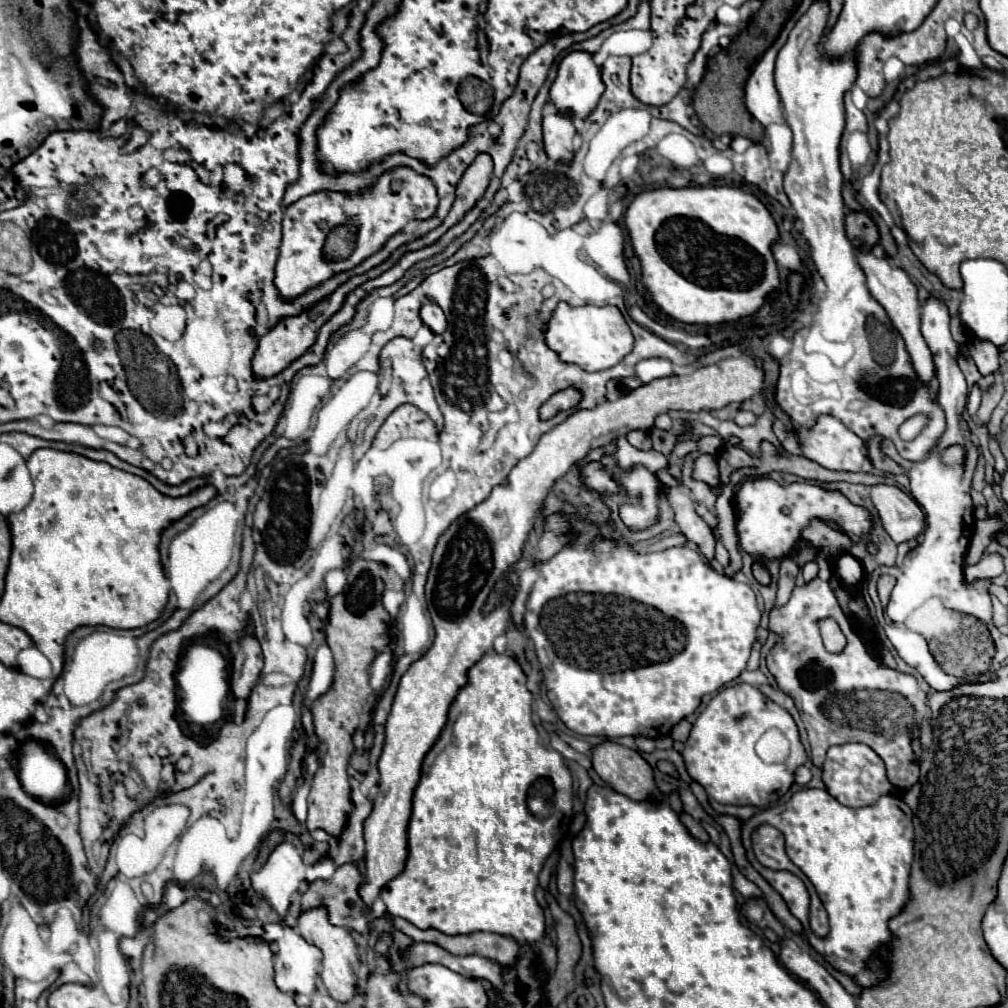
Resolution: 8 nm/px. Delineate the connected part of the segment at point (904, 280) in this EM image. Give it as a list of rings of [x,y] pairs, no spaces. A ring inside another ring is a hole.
[[[856,250],[856,260],[858,260],[858,266],[862,268],[862,272],[866,274],[866,286],[870,290],[870,294],[886,310],[894,328],[904,338],[904,344],[912,358],[912,366],[914,366],[914,372],[918,374],[918,380],[928,384],[934,376],[934,360],[920,334],[920,302],[918,302],[916,286],[908,280],[908,274],[904,270],[892,268],[886,258],[876,258],[874,254],[870,254],[870,250]]]

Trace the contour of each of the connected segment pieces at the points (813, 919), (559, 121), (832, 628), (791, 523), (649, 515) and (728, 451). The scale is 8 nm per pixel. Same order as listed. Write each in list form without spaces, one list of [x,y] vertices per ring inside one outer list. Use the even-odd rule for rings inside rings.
[[[796,868],[796,876],[802,878],[807,890],[810,890],[810,896],[812,896],[812,904],[810,904],[810,926],[812,926],[812,930],[814,930],[818,936],[824,938],[824,936],[828,934],[828,916],[826,916],[826,910],[824,910],[824,906],[820,904],[820,898],[818,898],[818,894],[814,892],[812,883],[798,868]]]
[[[548,112],[544,114],[544,148],[546,154],[554,160],[570,160],[574,156],[574,118],[566,112]]]
[[[824,618],[824,620],[818,622],[818,626],[820,626],[820,634],[824,638],[826,650],[842,652],[844,646],[846,646],[846,638],[844,638],[840,626],[834,622],[834,618]]]
[[[768,476],[746,480],[736,492],[734,500],[736,512],[736,532],[738,542],[746,554],[754,560],[764,558],[766,562],[780,560],[790,556],[800,546],[800,534],[814,518],[834,524],[836,530],[854,536],[866,536],[872,532],[872,514],[864,506],[854,506],[840,490],[826,490],[818,484],[788,484],[782,486]],[[782,508],[790,508],[790,514],[784,514]]]
[[[636,464],[630,472],[612,468],[612,474],[622,482],[628,496],[638,498],[638,504],[628,504],[620,508],[620,516],[624,524],[634,531],[640,531],[658,522],[658,478],[648,472],[642,464]]]
[[[724,448],[718,452],[718,466],[720,466],[720,478],[722,482],[728,482],[730,474],[742,466],[754,466],[754,460],[750,454],[746,454],[740,448]]]

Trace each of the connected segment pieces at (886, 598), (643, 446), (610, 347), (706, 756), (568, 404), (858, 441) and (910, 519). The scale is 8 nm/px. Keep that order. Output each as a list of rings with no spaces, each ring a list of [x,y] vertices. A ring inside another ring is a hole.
[[[888,574],[880,576],[880,580],[878,580],[878,594],[880,594],[880,600],[882,600],[884,606],[888,606],[894,586],[896,586],[896,578],[894,576],[888,576]]]
[[[632,430],[628,436],[628,442],[640,450],[650,450],[650,436],[642,430]]]
[[[558,302],[556,310],[552,310],[550,320],[544,324],[544,342],[550,350],[558,354],[558,358],[566,364],[576,364],[586,372],[606,370],[616,366],[620,360],[630,354],[634,348],[634,336],[630,334],[630,328],[622,316],[622,312],[616,306],[570,306],[566,302]]]
[[[750,684],[728,686],[710,700],[706,710],[694,722],[682,756],[690,778],[702,784],[712,800],[720,804],[758,808],[772,806],[772,794],[784,796],[794,782],[796,768],[806,762],[806,750],[800,742],[794,718],[788,714],[788,710],[768,700]],[[770,728],[782,730],[790,740],[790,754],[784,762],[766,764],[754,750],[758,738]]]
[[[566,388],[562,392],[556,392],[542,408],[540,408],[540,418],[546,420],[546,418],[552,418],[554,414],[562,412],[562,410],[570,410],[570,408],[576,408],[580,402],[580,392],[574,390],[574,388]]]
[[[818,416],[816,424],[812,428],[804,428],[804,426],[796,426],[796,436],[798,442],[802,446],[802,454],[812,460],[818,462],[820,466],[828,468],[828,470],[844,470],[844,472],[860,472],[864,460],[868,458],[868,446],[862,438],[858,438],[852,430],[848,430],[840,420],[836,420],[834,416]]]
[[[872,486],[872,502],[890,538],[900,544],[916,538],[924,528],[924,512],[918,502],[896,486]]]

